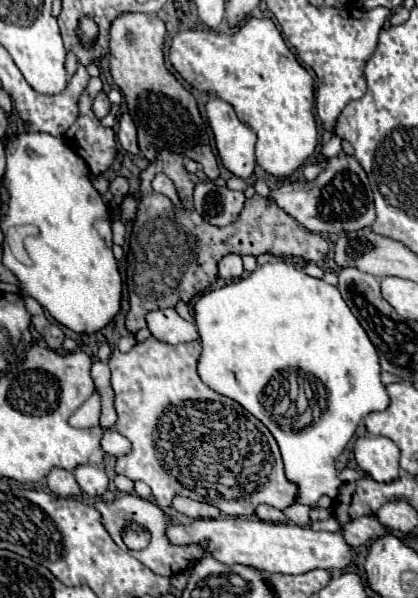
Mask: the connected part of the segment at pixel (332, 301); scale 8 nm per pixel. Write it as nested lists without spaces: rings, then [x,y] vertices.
[[[275,261],[275,263],[265,263],[259,265],[253,273],[249,273],[247,277],[229,283],[221,289],[213,289],[205,295],[201,295],[197,299],[197,303],[193,305],[195,311],[195,321],[197,321],[197,329],[201,335],[201,359],[197,365],[199,377],[201,381],[211,387],[213,391],[217,391],[219,395],[225,395],[233,401],[237,401],[243,409],[247,409],[251,415],[255,415],[277,439],[281,455],[283,455],[283,463],[285,463],[285,475],[289,481],[297,483],[299,487],[299,495],[297,495],[297,503],[305,503],[305,505],[315,505],[319,501],[319,497],[327,495],[331,499],[335,499],[339,495],[339,489],[343,485],[343,481],[337,477],[335,471],[335,459],[341,455],[341,451],[345,449],[345,445],[349,443],[349,439],[353,437],[357,423],[371,411],[383,411],[389,405],[389,397],[385,391],[385,385],[381,383],[381,367],[379,367],[379,355],[373,347],[373,343],[369,341],[365,329],[359,325],[357,317],[351,313],[351,309],[347,307],[347,303],[343,301],[339,289],[335,285],[325,283],[323,279],[315,279],[309,277],[307,273],[303,273],[301,269],[293,267],[291,263],[285,261]]]

